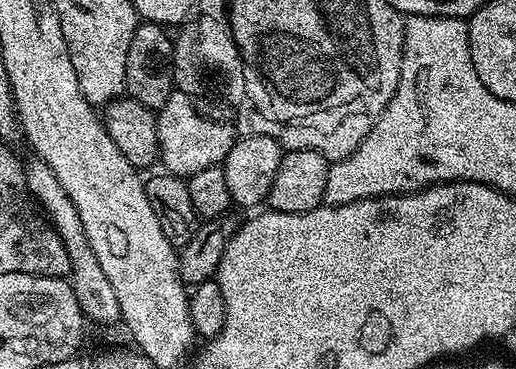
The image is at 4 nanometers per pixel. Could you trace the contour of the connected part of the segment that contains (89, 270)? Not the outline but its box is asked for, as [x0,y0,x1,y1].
[25,158,119,324]

